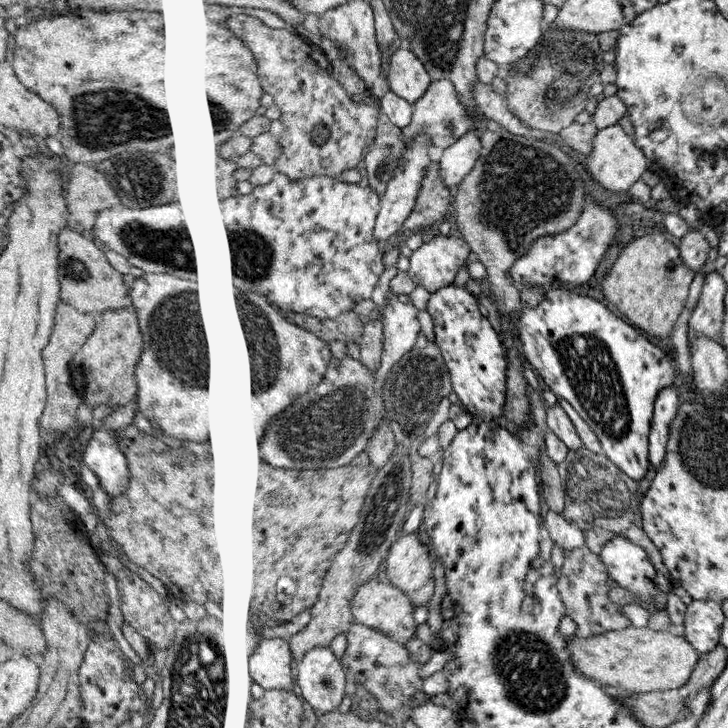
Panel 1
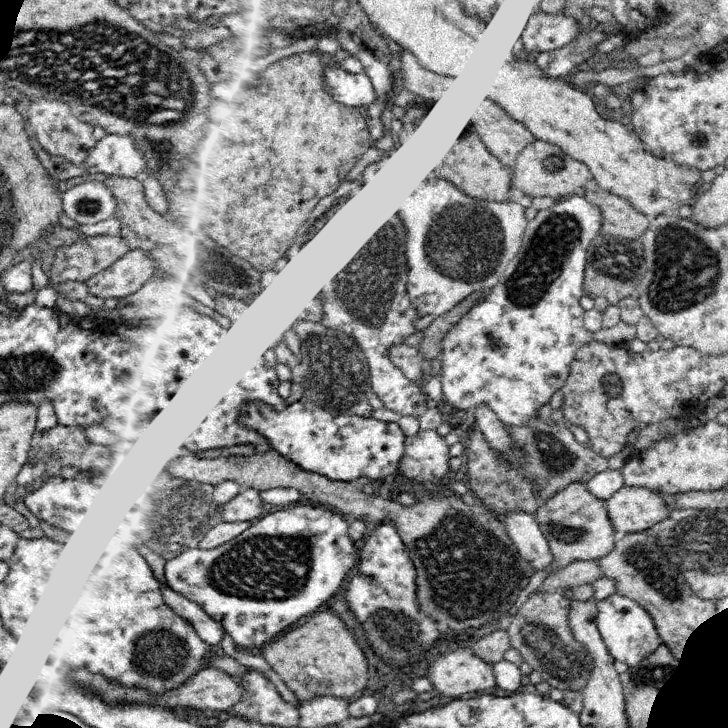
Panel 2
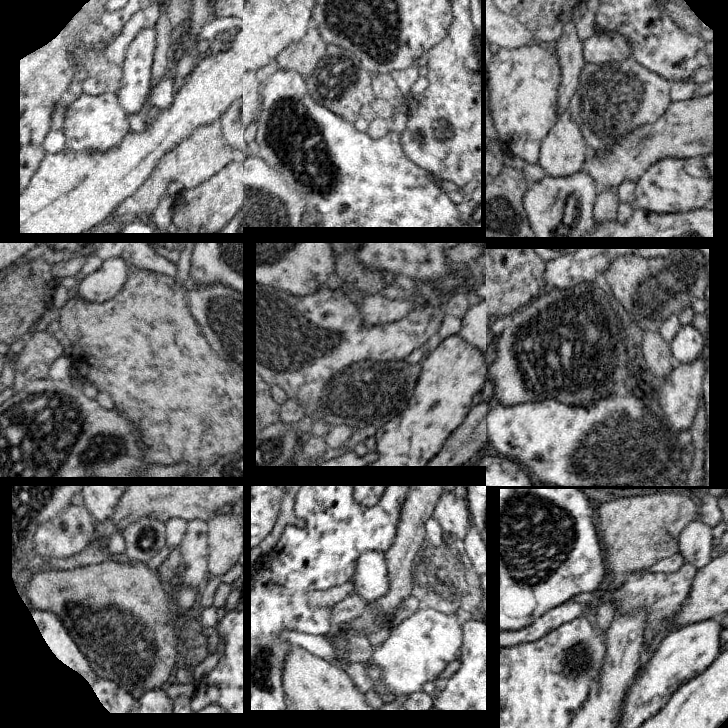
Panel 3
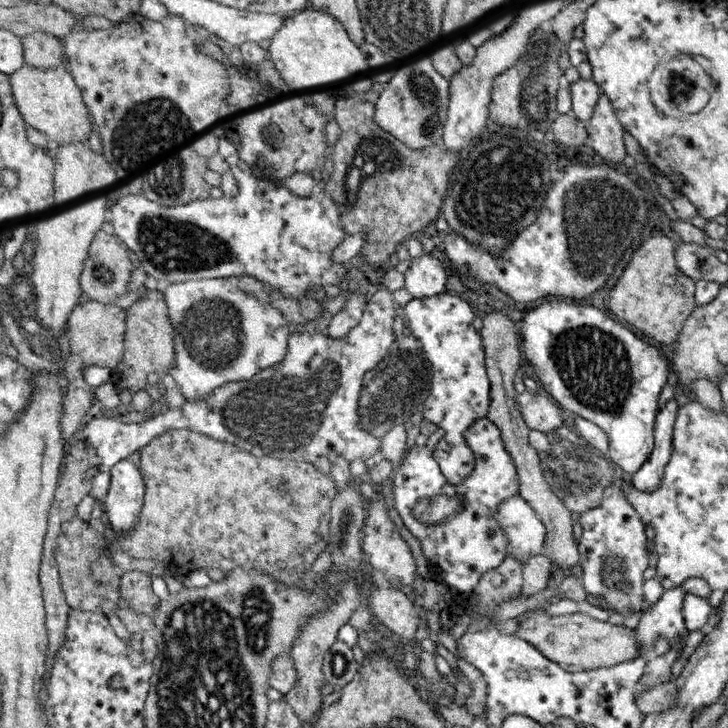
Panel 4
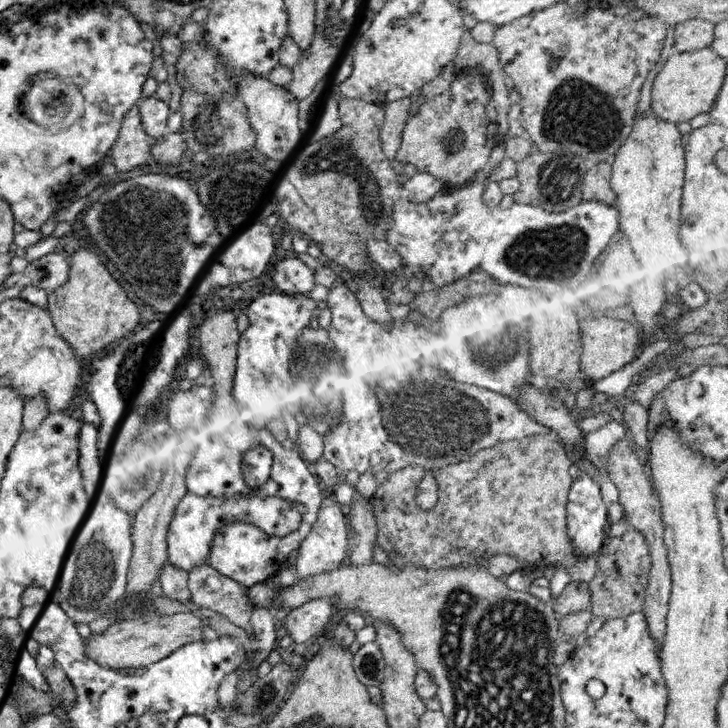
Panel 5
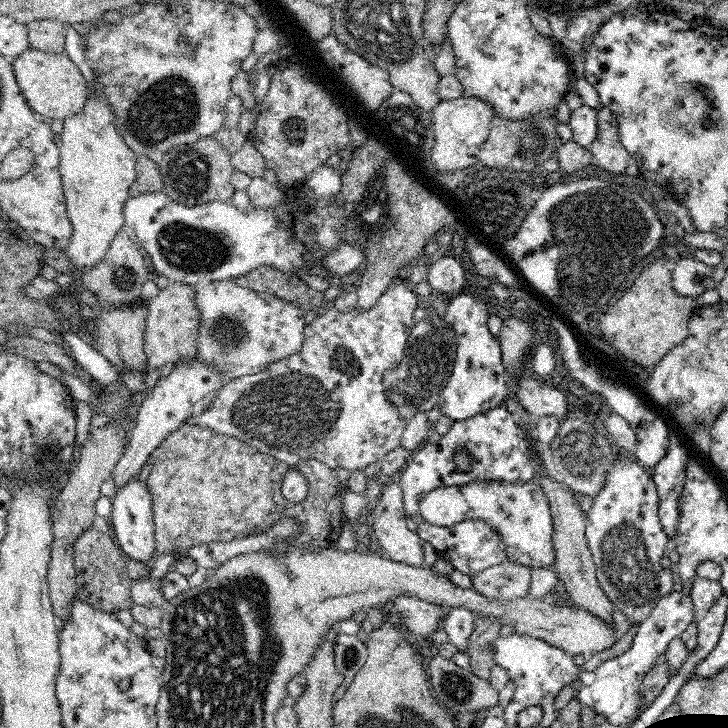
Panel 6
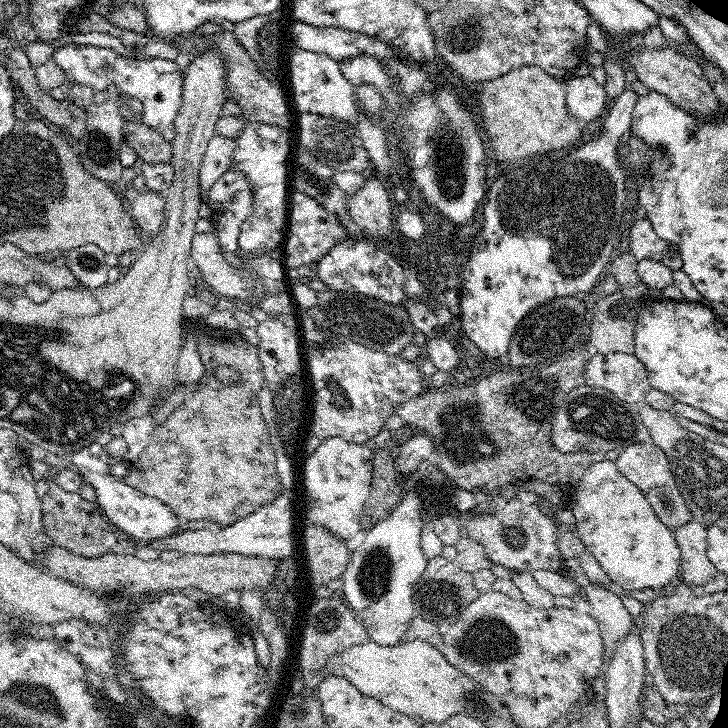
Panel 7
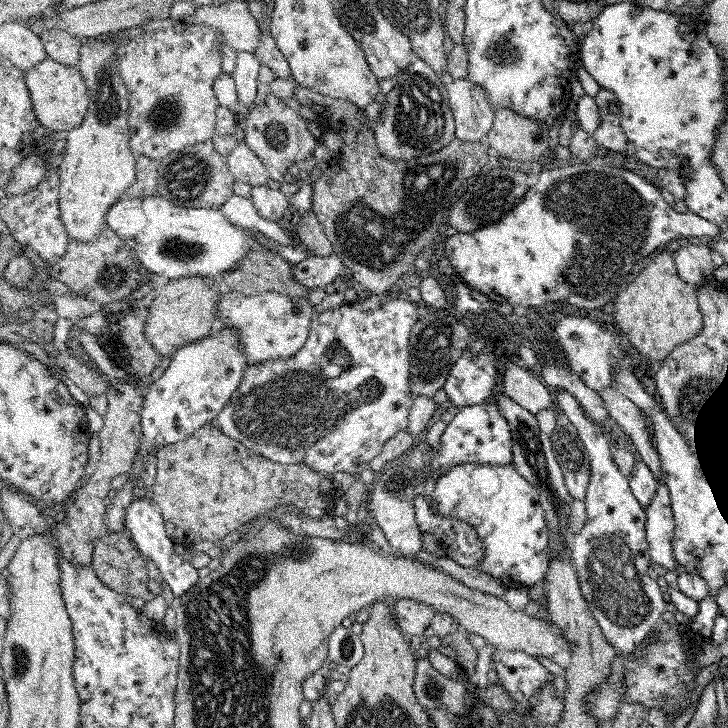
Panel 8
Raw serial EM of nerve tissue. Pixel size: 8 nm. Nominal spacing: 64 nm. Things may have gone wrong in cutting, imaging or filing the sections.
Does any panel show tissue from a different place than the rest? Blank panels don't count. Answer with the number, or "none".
none

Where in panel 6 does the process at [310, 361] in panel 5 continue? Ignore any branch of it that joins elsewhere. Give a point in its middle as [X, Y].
[417, 386]

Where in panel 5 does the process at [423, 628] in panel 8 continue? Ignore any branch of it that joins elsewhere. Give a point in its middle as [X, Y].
[304, 623]

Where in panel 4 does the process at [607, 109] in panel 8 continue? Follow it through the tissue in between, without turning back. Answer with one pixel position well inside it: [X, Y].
[606, 133]

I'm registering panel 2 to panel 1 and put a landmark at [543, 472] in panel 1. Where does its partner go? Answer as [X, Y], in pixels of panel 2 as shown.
[209, 463]

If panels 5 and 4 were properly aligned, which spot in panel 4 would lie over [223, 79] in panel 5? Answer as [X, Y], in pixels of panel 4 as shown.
[516, 57]

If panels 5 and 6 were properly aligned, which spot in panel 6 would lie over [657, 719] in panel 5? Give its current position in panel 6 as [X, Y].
[60, 715]

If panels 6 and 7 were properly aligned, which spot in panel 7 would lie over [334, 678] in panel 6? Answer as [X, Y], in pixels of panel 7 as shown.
[59, 268]

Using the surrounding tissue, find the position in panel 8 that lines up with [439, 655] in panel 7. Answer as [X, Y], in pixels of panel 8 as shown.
[125, 158]

